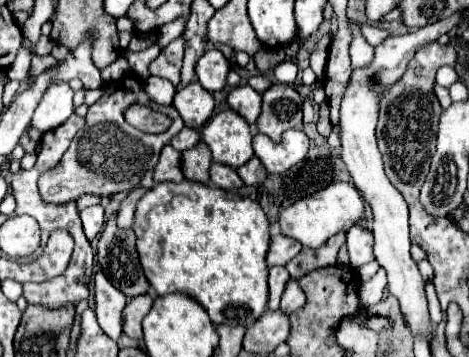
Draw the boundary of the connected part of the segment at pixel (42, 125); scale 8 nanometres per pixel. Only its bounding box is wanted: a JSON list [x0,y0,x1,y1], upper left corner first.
[31,83,73,133]

